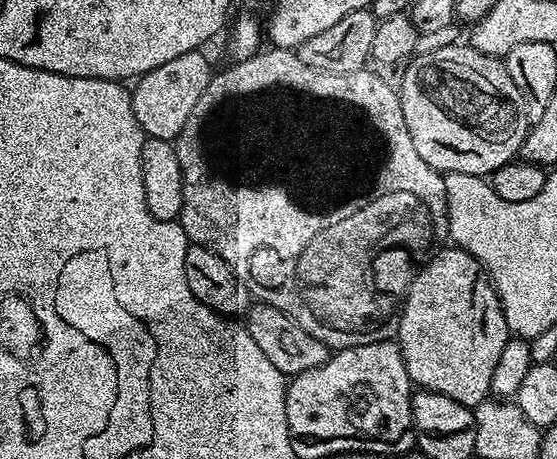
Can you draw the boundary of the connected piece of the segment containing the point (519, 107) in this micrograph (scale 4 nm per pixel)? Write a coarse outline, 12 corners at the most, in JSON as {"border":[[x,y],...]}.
{"border":[[417,54],[398,82],[418,157],[490,177],[530,112],[503,58]]}

